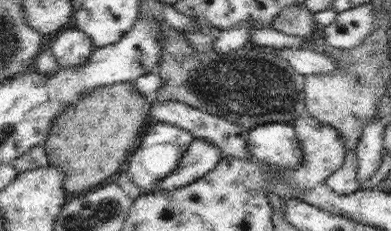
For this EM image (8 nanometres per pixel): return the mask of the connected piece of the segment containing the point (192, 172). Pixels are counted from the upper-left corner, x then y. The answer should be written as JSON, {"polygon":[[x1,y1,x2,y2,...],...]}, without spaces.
{"polygon":[[196,134,190,142,184,157,178,163,176,171,162,179,158,183,158,187,152,189,152,192,186,186,212,171,221,159,222,152,220,152,220,148,212,144,210,140,200,138]]}

